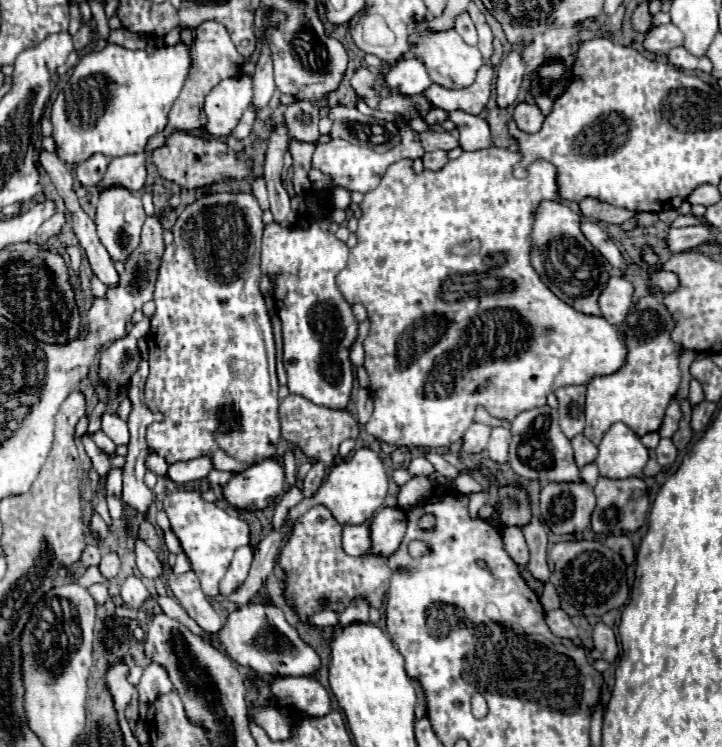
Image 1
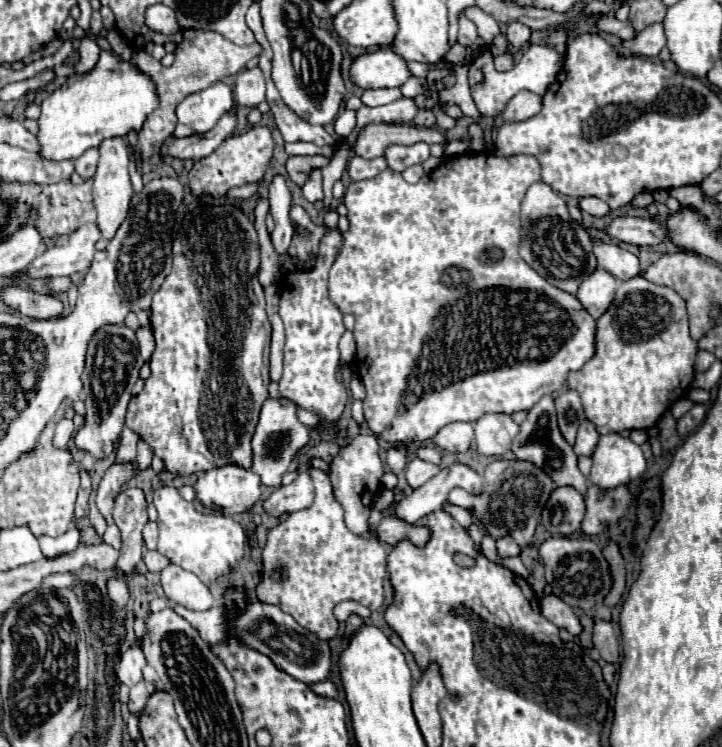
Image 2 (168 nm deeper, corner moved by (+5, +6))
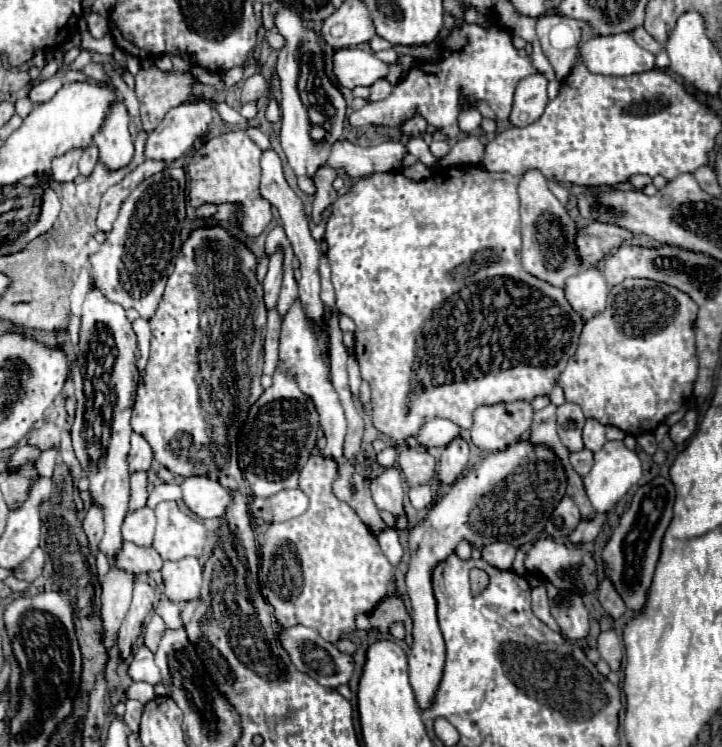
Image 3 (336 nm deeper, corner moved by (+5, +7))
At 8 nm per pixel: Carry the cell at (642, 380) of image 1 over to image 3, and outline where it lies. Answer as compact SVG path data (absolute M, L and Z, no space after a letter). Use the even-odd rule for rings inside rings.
M625 279L623 283L615 285L609 293L605 311L585 323L579 349L559 375L559 387L565 391L565 399L577 403L585 417L597 419L603 425L615 425L629 435L655 431L659 423L683 407L693 393L693 383L699 369L695 331L691 327L695 315L695 301L687 293L667 283Z

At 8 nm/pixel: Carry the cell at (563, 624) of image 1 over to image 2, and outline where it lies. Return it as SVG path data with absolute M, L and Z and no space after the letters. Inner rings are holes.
M547 594L541 600L541 612L557 628L565 628L573 636L579 636L581 630L583 630L583 626L579 622L577 614L573 612L573 608L569 604L565 604L563 600L559 600L555 594Z

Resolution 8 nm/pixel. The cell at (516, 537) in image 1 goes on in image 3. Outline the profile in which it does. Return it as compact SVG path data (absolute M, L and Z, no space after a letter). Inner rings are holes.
M499 541L499 543L491 543L491 545L483 547L483 559L485 559L487 563L491 563L493 567L511 569L515 551L517 551L515 545L511 545L511 543L501 543L501 541Z

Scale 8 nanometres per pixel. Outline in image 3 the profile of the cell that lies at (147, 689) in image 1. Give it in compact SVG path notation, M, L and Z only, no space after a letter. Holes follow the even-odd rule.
M127 699L127 709L125 709L125 723L131 731L139 731L139 719L141 719L141 713L143 713L143 703L141 701L135 701L135 699Z

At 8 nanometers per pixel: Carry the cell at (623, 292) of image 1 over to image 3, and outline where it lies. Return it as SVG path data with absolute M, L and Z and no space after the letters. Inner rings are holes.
M589 267L583 273L567 279L565 295L571 307L587 321L603 311L609 295L609 285L597 267Z

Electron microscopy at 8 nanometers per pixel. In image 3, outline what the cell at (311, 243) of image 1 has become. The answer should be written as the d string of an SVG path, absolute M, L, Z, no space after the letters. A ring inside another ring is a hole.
M299 299L291 305L291 309L283 315L283 329L281 329L281 345L279 345L279 367L287 375L291 375L299 389L311 397L317 413L319 413L319 423L325 433L327 445L323 449L325 457L333 457L335 461L343 461L343 437L345 437L345 415L343 407L339 403L339 395L331 385L329 377L329 319L331 313L325 307L325 315L319 319L319 323L311 321L301 307Z

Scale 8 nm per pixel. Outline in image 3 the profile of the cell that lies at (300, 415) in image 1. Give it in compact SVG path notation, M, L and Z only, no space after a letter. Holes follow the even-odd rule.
M297 487L297 489L283 489L277 495L265 497L265 499L255 499L251 503L251 511L257 519L263 519L267 523L275 521L287 521L303 511L307 511L309 499L307 495Z

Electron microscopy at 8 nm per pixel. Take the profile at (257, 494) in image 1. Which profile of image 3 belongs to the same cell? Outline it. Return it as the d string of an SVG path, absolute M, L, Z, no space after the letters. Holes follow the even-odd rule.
M187 477L181 483L181 489L185 505L201 519L223 517L225 509L233 501L233 493L209 477Z

